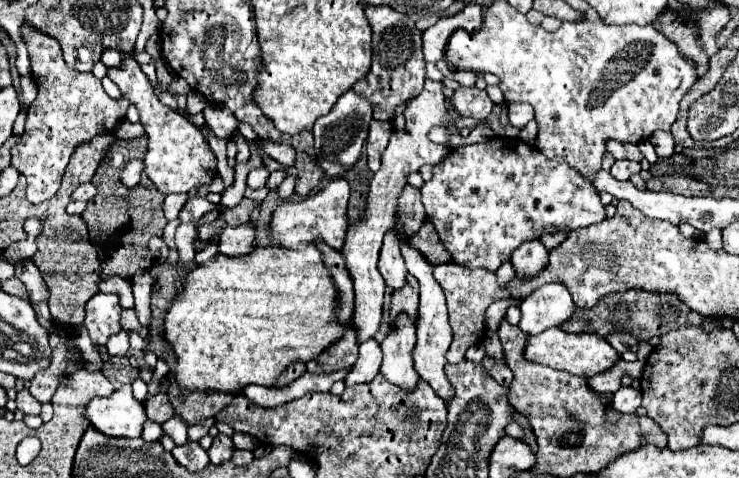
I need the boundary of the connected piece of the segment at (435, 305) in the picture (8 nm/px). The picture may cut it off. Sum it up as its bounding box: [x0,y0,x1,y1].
[401,242,455,404]

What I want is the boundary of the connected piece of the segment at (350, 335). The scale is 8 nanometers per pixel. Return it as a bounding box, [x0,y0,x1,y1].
[307,328,359,374]

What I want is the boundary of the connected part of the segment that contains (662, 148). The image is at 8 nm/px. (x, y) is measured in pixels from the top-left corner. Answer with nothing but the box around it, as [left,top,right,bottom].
[649,132,673,158]

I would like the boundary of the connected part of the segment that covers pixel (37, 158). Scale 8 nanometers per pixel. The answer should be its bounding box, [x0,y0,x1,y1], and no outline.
[11,26,129,204]

